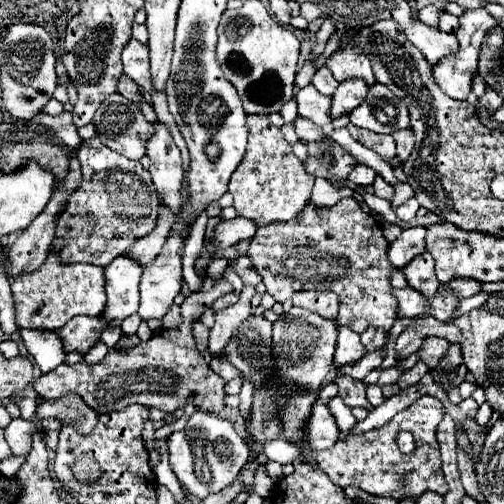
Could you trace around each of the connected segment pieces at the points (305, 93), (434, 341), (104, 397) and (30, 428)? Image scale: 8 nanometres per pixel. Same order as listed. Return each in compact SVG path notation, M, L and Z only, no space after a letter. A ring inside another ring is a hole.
M307 85L297 93L297 101L299 101L299 115L301 117L319 125L321 129L325 129L325 133L333 131L331 97L321 95L313 85Z
M429 337L425 339L423 347L419 349L421 361L425 361L431 369L437 367L437 363L441 361L441 357L447 353L449 349L449 341L447 339L439 339L439 337Z
M205 277L203 289L199 293L191 293L181 305L183 323L177 329L163 329L161 333L153 333L149 341L141 341L133 349L111 349L103 361L95 365L77 363L77 365L59 365L51 373L39 375L33 383L33 389L41 399L61 399L69 393L77 393L93 411L111 413L121 411L131 403L139 403L145 407L155 407L167 413L181 409L187 403L195 403L201 411L219 413L225 403L225 381L211 371L205 357L199 355L195 341L191 337L191 323L201 317L201 313L213 305L213 301L221 295L233 291L231 283L223 277L213 281Z
M13 419L5 427L5 437L13 455L27 455L31 451L31 439L35 431L37 431L35 421L25 421L25 419Z

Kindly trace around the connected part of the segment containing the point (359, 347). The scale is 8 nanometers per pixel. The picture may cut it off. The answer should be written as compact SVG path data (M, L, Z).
M339 327L339 345L335 351L335 365L343 367L343 365L355 365L359 361L359 357L363 357L367 351L359 339L357 333L351 333L351 329L343 329Z

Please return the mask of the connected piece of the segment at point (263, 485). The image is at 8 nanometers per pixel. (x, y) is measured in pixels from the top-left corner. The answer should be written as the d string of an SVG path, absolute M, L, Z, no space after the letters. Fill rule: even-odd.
M260 464L254 476L254 484L252 492L263 498L269 498L274 494L275 483L266 472L264 464Z

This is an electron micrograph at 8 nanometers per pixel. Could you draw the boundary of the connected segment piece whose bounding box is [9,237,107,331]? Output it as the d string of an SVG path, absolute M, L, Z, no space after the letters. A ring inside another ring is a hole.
M53 239L49 247L47 261L31 273L19 273L17 277L11 275L11 293L15 299L17 321L23 329L61 329L69 319L77 315L97 317L103 313L107 305L105 297L105 277L103 269L91 263L69 263L63 265L59 259L59 251L67 245L63 239Z

